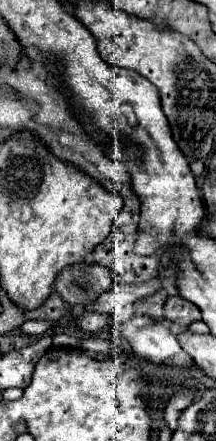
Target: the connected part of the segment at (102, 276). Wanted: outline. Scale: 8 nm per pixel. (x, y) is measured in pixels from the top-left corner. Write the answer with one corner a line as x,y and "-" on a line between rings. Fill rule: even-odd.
74,263
64,267
56,277
56,291
70,305
90,305
102,293
110,291
114,273
102,265

